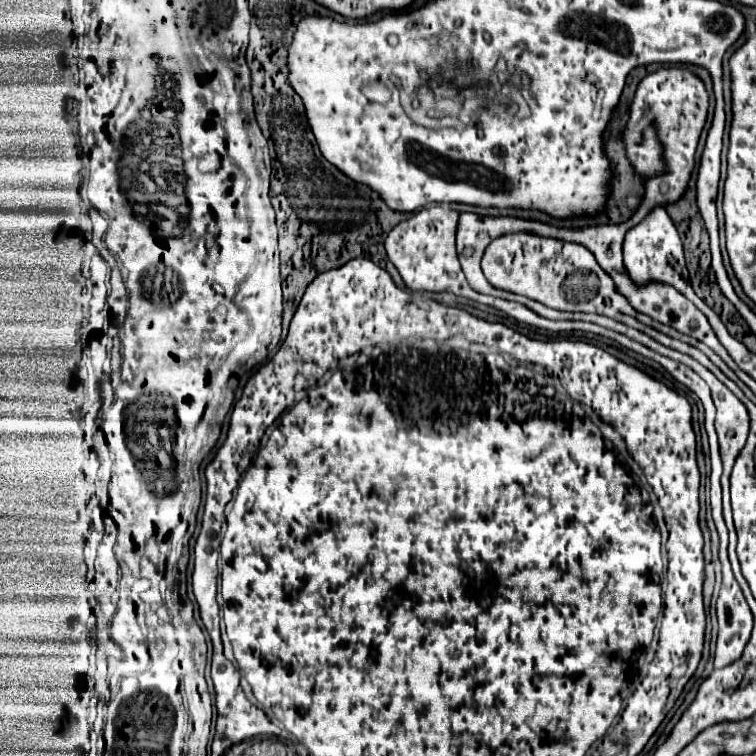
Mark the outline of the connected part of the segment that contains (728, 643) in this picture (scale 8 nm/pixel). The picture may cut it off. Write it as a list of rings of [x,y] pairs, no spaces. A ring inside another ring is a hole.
[[[721,548],[721,566],[723,566],[723,584],[721,584],[721,590],[719,590],[719,598],[717,598],[717,622],[719,622],[719,636],[717,636],[717,646],[715,646],[715,668],[723,668],[731,662],[735,662],[737,658],[741,658],[743,654],[743,648],[751,636],[751,628],[753,628],[753,616],[751,616],[751,610],[745,602],[745,596],[739,588],[739,582],[735,580],[733,576],[733,570],[731,570],[731,564],[729,564],[729,558],[727,554],[723,554],[725,550]]]

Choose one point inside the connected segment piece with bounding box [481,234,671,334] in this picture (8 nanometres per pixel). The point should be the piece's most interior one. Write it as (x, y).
(563, 276)

